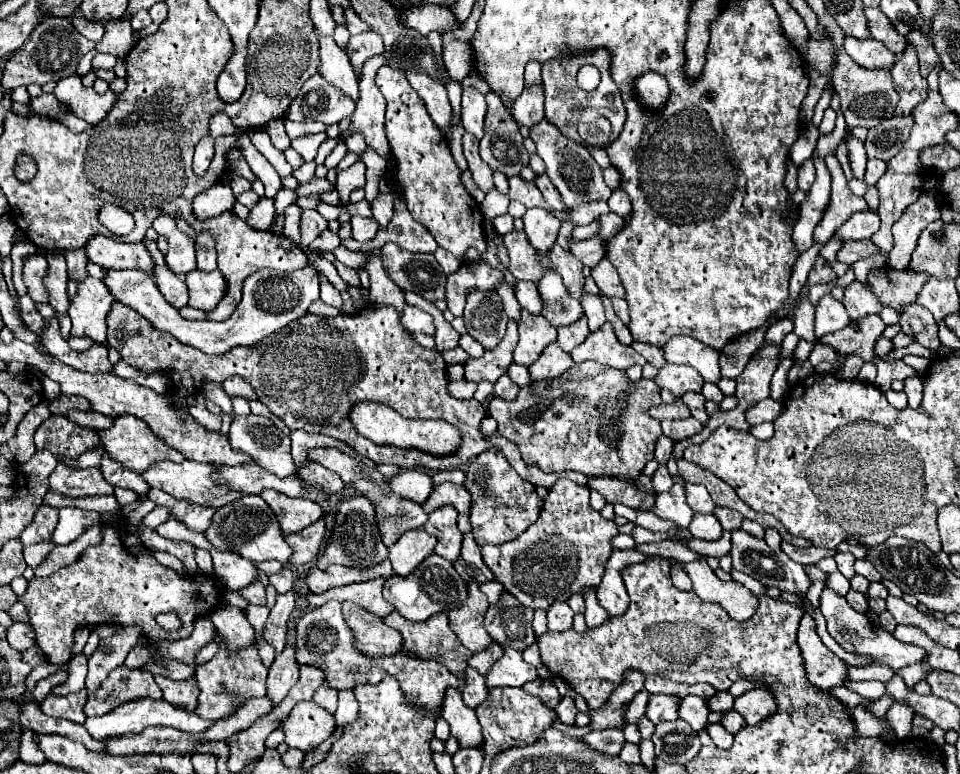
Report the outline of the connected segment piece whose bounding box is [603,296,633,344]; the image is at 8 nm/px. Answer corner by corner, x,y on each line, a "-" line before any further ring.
603,296
603,306
605,306
605,316
607,316
607,320
611,322
611,326
613,326
615,334
617,334
619,342
621,342
621,344
631,344
631,342
633,342
633,338
631,338
629,328
627,328
627,326
617,318
617,314
613,312
613,306
611,306
609,298
605,298
605,296

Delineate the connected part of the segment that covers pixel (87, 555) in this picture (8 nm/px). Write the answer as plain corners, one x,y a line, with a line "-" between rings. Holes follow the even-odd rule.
103,526
103,542
99,546
87,548
73,564
63,566
55,574
47,578
33,578
29,580
29,586
19,600
27,606
29,612
29,622
37,634
37,646
47,654
51,664
65,664
71,658
71,646
73,646
73,632
79,626
99,626
99,624
113,624
113,626
127,626
127,624
139,624
143,628
143,636
149,642
159,642
159,640
181,640
191,636
193,622
201,616
209,616
219,608
221,602
217,598
221,596
221,584
211,578
211,576
179,576
173,570
161,566
149,550
145,550
141,556
133,556
127,552
123,546
121,532
113,526
-
161,612
175,612
181,620
179,630
163,630
157,622
155,616

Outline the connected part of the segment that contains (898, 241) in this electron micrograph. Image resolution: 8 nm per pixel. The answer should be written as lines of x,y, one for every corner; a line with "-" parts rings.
927,190
893,224
895,246
889,252
887,266
893,266
895,270
905,270
909,266
909,262
911,262
911,254
915,250
915,244
917,244
917,238
919,238
921,230
929,222
935,222
939,218
941,218
941,214
939,214
937,192
935,190

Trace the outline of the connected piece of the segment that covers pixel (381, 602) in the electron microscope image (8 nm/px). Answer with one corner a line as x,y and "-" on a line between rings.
377,578
377,580
361,582
361,584
347,584
347,586
339,586
339,588
329,588
323,594
307,594
307,602
315,608
323,606
329,600
353,602
353,604
359,604
365,610
373,612
375,616
383,618
383,614
393,612
393,606
389,602
385,602
385,598
381,596
383,582
385,582
383,578

